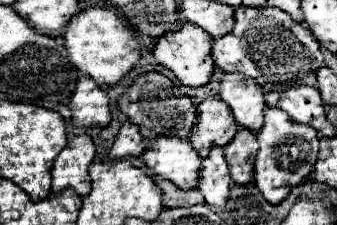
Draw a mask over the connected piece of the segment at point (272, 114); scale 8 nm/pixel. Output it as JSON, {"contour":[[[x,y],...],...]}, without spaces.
{"contour":[[[266,107],[264,109],[264,125],[260,127],[260,131],[256,133],[258,137],[258,153],[256,153],[256,161],[254,161],[254,183],[260,189],[260,193],[264,195],[264,199],[268,203],[280,203],[294,185],[302,183],[304,179],[308,179],[312,175],[312,167],[316,163],[316,155],[318,155],[318,131],[306,123],[296,123],[292,121],[284,111],[274,109],[274,107]]]}

